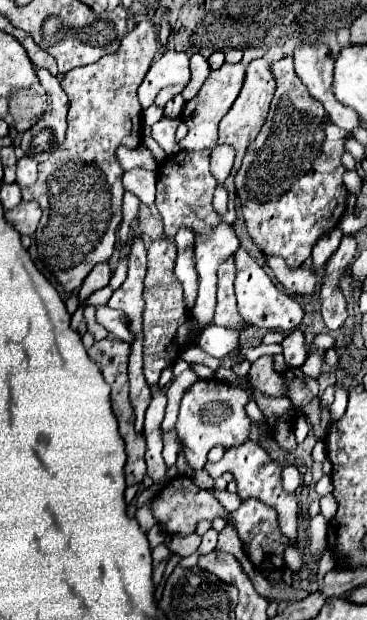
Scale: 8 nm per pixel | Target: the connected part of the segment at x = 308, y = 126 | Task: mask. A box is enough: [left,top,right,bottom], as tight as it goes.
[235,57,347,267]

